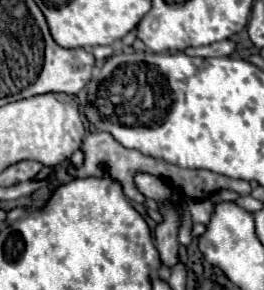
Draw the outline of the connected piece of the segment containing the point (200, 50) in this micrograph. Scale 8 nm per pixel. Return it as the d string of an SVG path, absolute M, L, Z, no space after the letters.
M221 41L221 43L211 43L207 47L187 47L183 53L197 55L197 57L223 57L223 55L231 55L233 49L235 49L235 43Z

